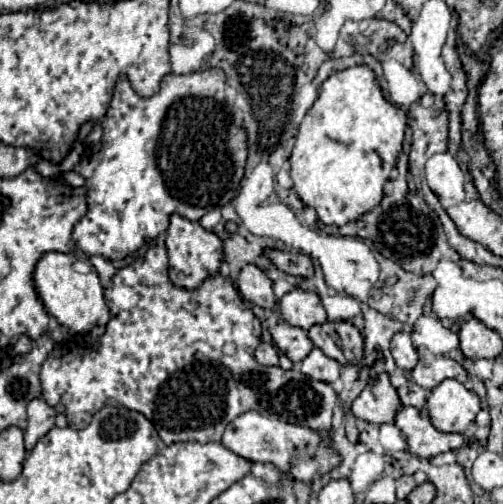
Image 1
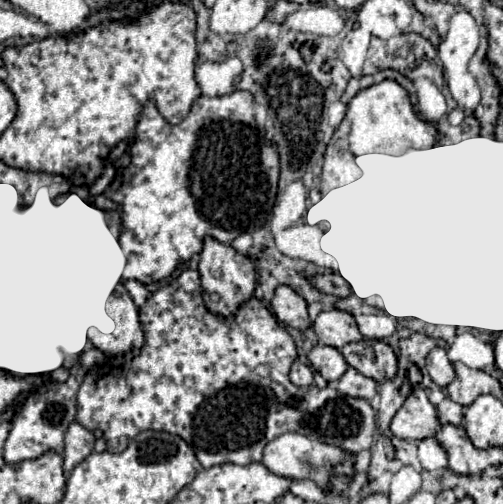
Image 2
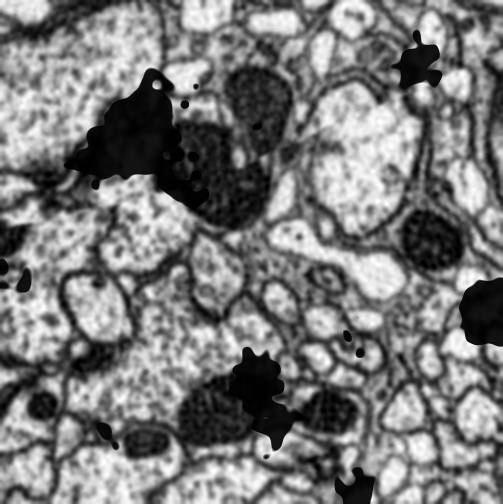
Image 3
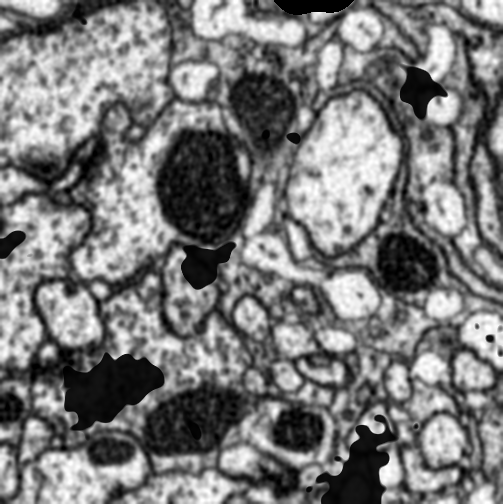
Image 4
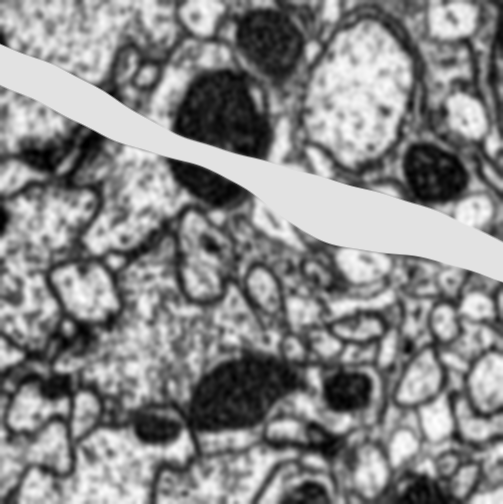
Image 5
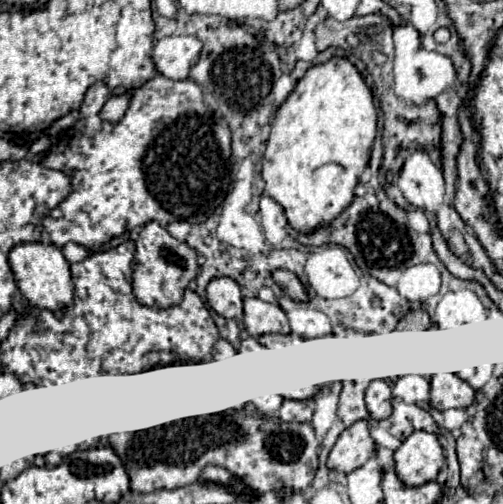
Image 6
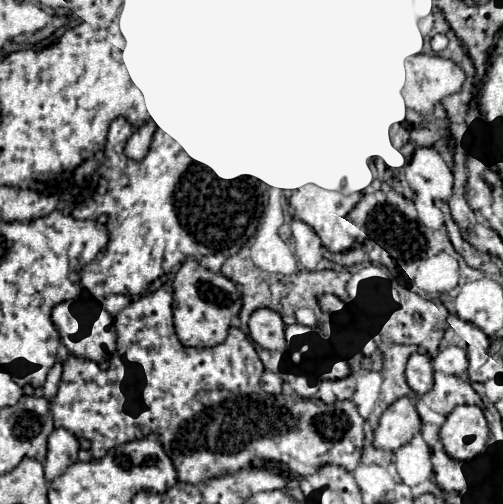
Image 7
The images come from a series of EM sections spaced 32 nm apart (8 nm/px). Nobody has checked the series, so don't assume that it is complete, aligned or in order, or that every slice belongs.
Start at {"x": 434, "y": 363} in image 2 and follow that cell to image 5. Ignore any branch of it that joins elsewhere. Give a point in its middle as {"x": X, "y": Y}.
{"x": 444, "y": 325}

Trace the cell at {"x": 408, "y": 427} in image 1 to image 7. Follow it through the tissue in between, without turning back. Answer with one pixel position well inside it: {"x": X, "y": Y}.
{"x": 451, "y": 476}

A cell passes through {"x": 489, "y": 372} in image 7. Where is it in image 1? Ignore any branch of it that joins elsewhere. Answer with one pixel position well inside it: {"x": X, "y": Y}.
{"x": 476, "y": 341}

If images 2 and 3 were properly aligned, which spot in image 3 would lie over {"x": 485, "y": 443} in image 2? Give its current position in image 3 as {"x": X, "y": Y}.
{"x": 473, "y": 439}

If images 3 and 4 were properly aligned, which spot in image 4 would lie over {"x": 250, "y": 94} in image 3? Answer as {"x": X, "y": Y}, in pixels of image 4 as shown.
{"x": 255, "y": 103}

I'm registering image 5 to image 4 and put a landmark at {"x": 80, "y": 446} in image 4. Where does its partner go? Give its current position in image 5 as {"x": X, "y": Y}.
{"x": 127, "y": 424}

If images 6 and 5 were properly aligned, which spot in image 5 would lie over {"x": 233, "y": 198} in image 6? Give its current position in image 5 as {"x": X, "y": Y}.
{"x": 275, "y": 150}

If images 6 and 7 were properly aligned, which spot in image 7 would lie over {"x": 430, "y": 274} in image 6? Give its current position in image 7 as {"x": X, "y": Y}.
{"x": 445, "y": 267}

